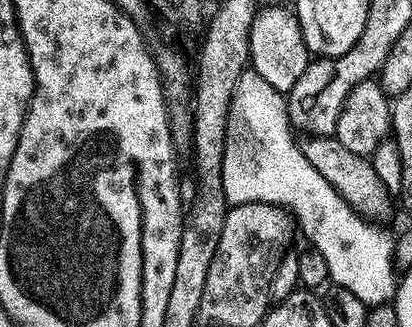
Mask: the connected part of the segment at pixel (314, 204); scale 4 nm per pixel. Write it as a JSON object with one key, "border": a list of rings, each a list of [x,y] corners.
{"border":[[[246,68],[241,74],[229,109],[223,192],[226,203],[234,206],[271,202],[274,206],[288,208],[297,222],[305,218],[305,225],[300,229],[307,238],[313,234],[313,226],[317,226],[317,210],[321,210],[321,214],[341,214],[341,222],[345,222],[345,214],[352,209],[307,160],[300,145],[296,141],[293,143],[290,107],[285,106],[285,98],[282,91],[271,88],[256,70]]]}

